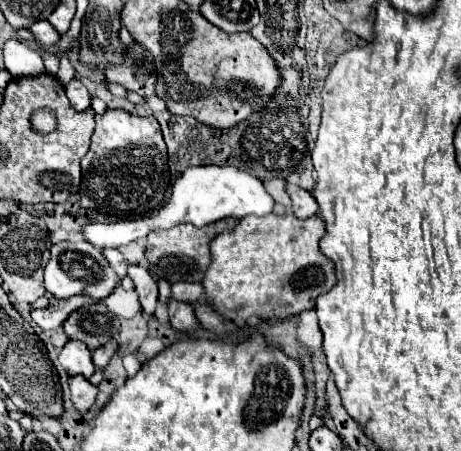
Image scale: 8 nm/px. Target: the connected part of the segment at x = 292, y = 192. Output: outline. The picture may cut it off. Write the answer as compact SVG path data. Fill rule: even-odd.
M292 183L286 185L286 191L288 191L290 199L292 199L294 215L298 219L310 219L310 217L314 217L318 213L318 203L316 203L316 199L308 191L304 191L300 187L294 187Z

